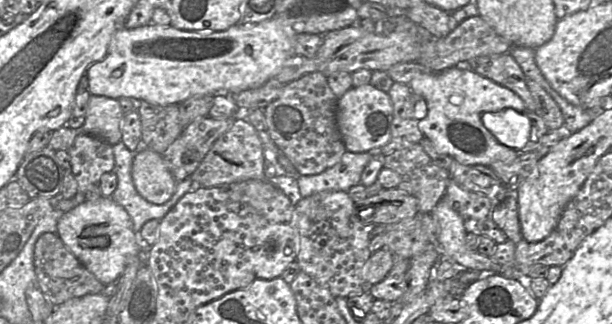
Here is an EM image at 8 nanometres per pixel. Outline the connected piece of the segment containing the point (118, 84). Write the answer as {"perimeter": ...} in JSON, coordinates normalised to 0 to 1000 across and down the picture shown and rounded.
{"perimeter":[[[448,49],[423,71],[387,71],[369,93],[350,99],[294,93],[278,74],[242,74],[219,90],[198,83],[186,105],[172,179],[142,213],[144,284],[183,306],[222,302],[258,324],[292,321],[320,293],[382,293],[420,272],[448,241],[466,185],[482,167],[485,108],[477,59]]]}

